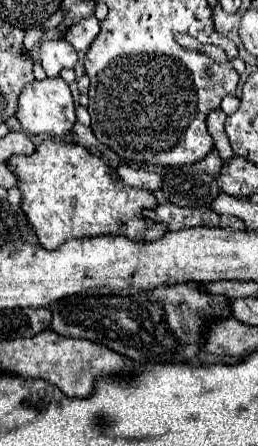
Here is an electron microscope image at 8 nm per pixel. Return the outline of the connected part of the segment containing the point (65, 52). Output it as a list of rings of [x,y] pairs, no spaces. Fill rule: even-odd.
[[[65,38],[41,44],[41,66],[47,76],[59,76],[63,68],[75,68],[75,64],[77,52]]]

